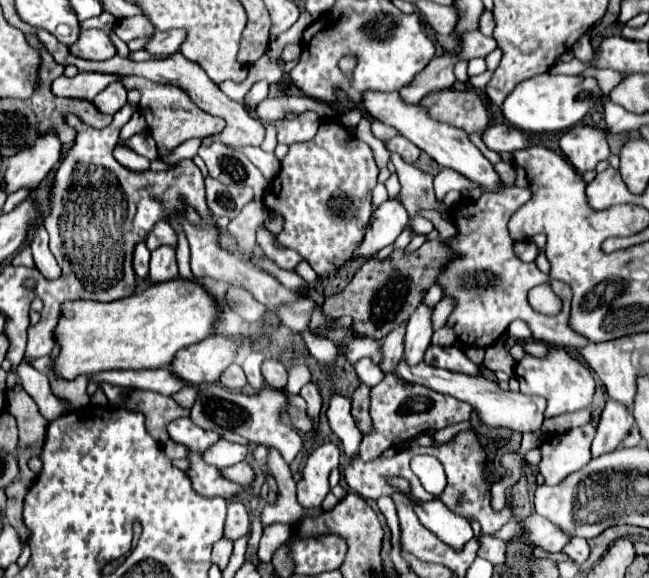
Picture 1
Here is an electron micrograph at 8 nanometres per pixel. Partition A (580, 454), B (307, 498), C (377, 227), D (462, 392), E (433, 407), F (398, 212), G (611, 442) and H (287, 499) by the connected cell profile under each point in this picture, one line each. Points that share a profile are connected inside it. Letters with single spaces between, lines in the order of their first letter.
A
B
C F
D
E
G
H

